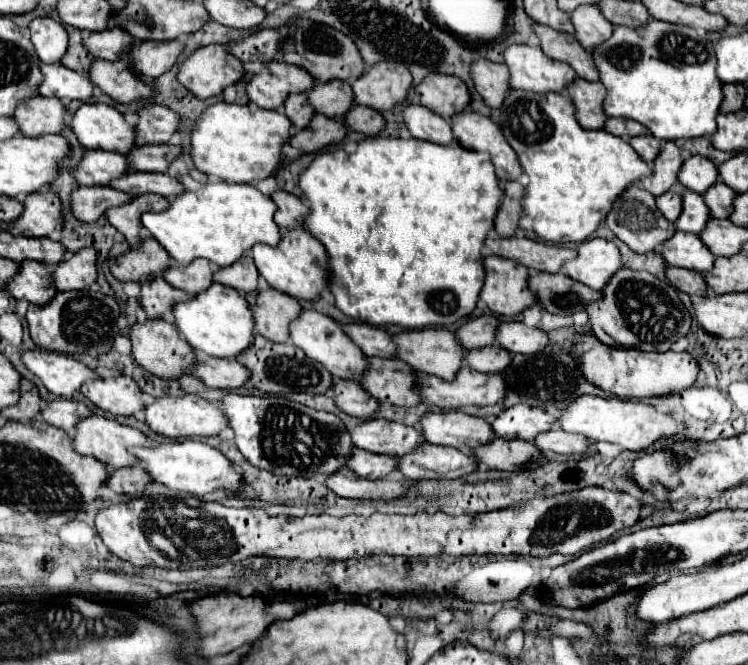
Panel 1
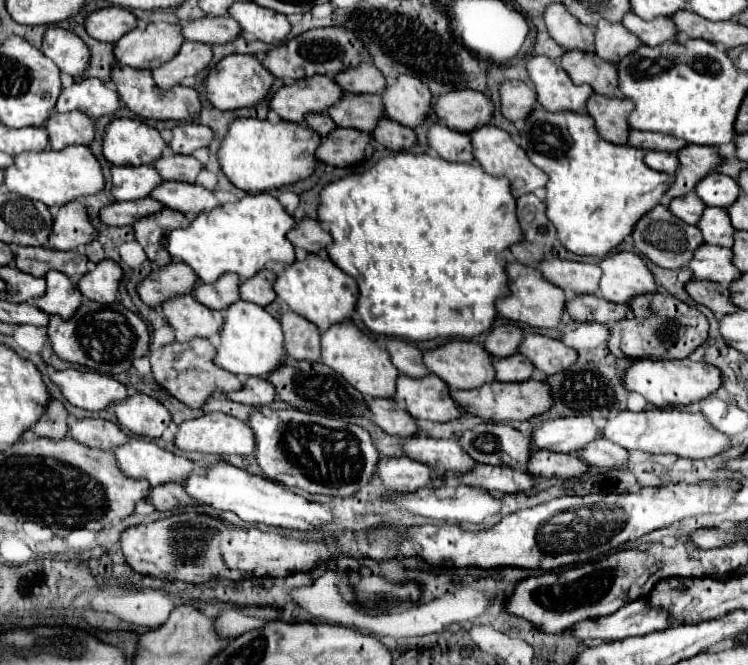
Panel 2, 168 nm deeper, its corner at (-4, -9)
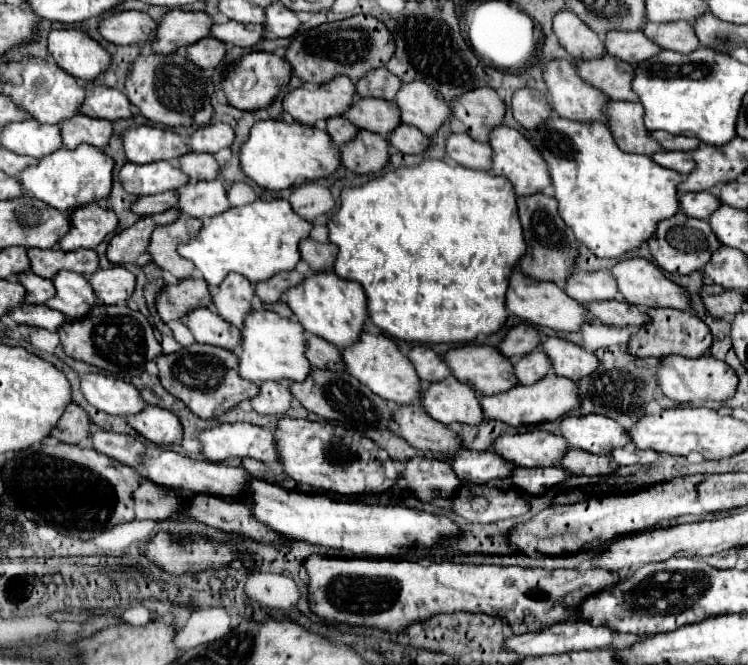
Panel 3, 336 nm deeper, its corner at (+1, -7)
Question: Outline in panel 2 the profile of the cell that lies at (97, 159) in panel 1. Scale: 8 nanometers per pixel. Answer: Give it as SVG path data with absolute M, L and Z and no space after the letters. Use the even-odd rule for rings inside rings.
M112 166L112 188L110 194L114 200L138 200L146 198L162 178L158 178L158 172L154 166Z

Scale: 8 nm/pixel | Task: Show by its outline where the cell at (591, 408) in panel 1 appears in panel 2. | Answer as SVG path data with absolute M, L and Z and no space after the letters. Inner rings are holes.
M654 408L642 412L624 410L614 418L608 418L600 430L602 438L626 450L642 450L648 454L676 454L684 458L710 458L728 448L728 436L714 430L700 414L688 414L676 408Z

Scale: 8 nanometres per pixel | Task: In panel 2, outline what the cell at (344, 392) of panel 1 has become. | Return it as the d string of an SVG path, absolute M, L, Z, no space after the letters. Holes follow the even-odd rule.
M370 398L366 400L368 410L372 414L372 422L382 428L386 434L398 436L398 434L416 434L416 422L410 414L406 414L406 410L396 404L390 398Z

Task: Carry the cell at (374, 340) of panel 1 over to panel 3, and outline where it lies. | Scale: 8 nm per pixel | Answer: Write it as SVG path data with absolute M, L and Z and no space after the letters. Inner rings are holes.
M413 346L409 352L409 360L413 362L419 378L423 384L433 384L433 382L441 382L447 376L451 376L449 366L445 364L443 356L437 354L435 350L431 350L429 346Z

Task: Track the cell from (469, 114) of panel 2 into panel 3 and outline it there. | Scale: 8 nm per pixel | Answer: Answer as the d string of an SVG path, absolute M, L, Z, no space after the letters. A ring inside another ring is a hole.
M477 88L459 96L453 102L453 112L455 118L465 124L467 134L473 140L487 142L491 128L497 128L503 122L505 102L493 88Z

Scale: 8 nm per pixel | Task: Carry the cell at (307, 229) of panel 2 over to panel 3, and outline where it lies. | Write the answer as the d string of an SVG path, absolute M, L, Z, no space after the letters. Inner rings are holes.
M305 238L299 244L299 252L301 252L301 258L309 264L311 272L329 272L333 270L339 250L331 242L321 244L321 242L315 242L313 238Z

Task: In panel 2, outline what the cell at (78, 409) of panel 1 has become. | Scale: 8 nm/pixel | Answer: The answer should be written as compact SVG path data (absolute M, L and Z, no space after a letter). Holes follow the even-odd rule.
M100 418L74 420L70 422L68 434L90 448L102 448L102 450L112 450L114 446L128 442L128 436L114 422Z

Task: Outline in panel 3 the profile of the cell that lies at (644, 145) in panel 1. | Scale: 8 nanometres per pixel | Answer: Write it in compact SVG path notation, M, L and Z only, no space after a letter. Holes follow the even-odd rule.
M657 152L653 154L653 160L665 168L677 170L683 176L689 176L695 168L695 160L691 160L689 152Z

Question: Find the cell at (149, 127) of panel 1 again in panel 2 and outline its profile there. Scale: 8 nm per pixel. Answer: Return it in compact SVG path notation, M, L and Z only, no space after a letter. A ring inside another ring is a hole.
M186 122L172 128L172 140L168 142L168 148L176 154L190 154L196 148L204 148L212 140L212 130L208 126Z

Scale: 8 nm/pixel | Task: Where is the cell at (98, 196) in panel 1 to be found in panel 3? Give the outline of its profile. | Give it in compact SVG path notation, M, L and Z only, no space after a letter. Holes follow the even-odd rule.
M173 190L161 192L161 194L153 194L153 196L141 196L131 210L137 212L139 216L159 214L159 212L165 212L165 210L177 206L177 200L179 200L177 192L173 192Z

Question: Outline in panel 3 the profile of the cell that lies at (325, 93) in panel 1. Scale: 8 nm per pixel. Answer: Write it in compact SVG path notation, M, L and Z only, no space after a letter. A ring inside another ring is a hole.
M355 98L353 106L343 114L361 130L389 136L401 124L401 110L395 102L381 98Z

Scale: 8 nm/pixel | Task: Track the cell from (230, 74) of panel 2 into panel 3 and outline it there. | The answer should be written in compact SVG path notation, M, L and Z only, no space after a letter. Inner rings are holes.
M249 52L241 58L241 62L235 62L229 68L223 82L223 92L227 96L227 102L239 110L261 110L269 108L269 104L289 86L291 76L291 64L285 58L271 52Z

